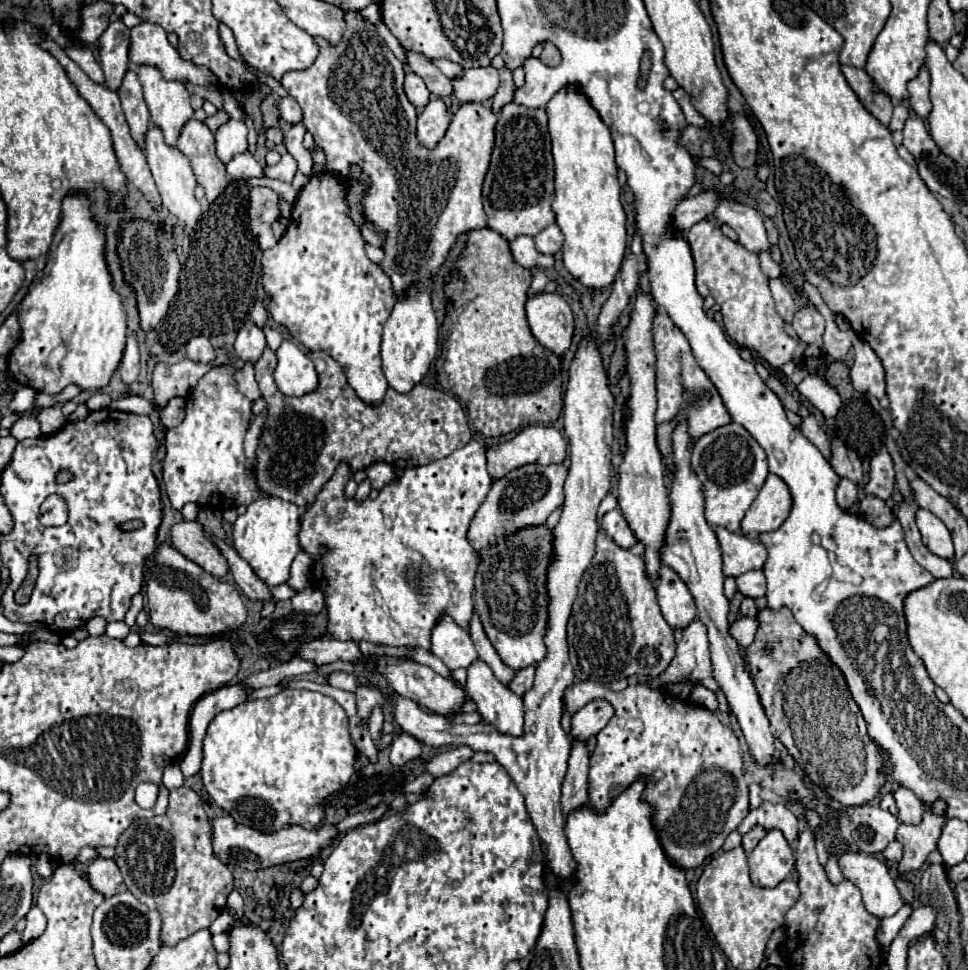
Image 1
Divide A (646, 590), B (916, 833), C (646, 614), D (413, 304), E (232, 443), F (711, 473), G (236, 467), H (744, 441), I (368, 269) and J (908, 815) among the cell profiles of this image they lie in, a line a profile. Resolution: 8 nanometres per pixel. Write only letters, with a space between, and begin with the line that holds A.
A C
B
D
E G
F H
I
J

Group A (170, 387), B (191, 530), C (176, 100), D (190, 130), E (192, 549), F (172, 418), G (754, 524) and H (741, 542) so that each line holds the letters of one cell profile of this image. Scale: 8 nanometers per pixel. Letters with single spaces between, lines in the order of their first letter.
A
B E
C
D
F
G
H

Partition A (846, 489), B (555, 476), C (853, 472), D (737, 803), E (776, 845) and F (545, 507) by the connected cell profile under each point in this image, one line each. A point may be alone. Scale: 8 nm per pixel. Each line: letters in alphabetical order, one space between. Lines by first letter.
A
B F
C
D
E

